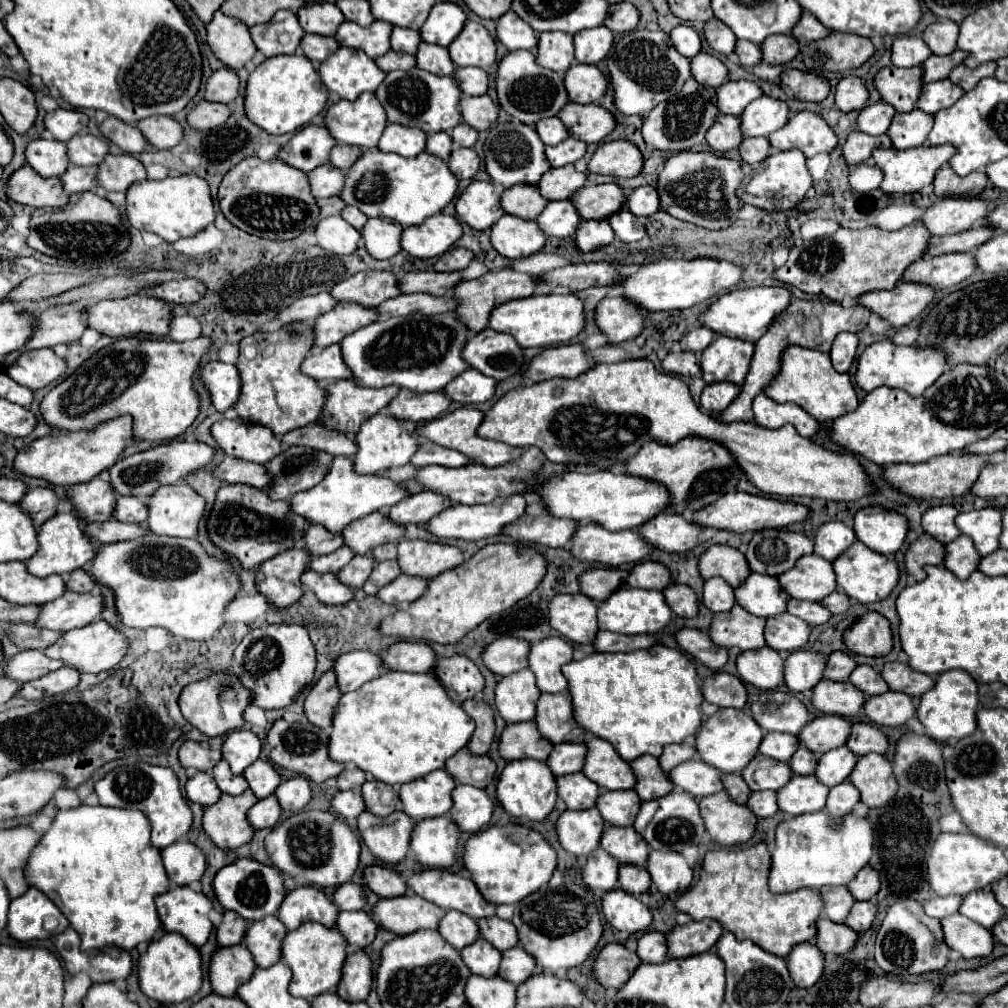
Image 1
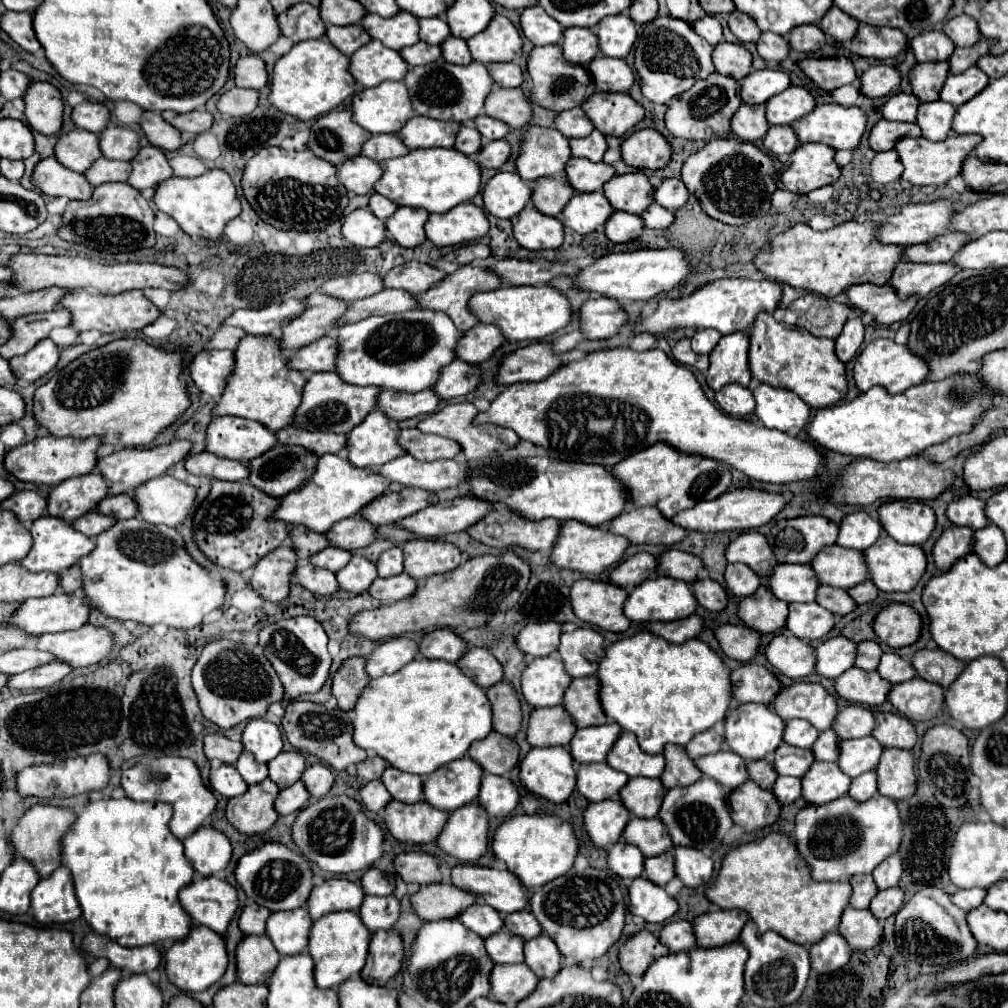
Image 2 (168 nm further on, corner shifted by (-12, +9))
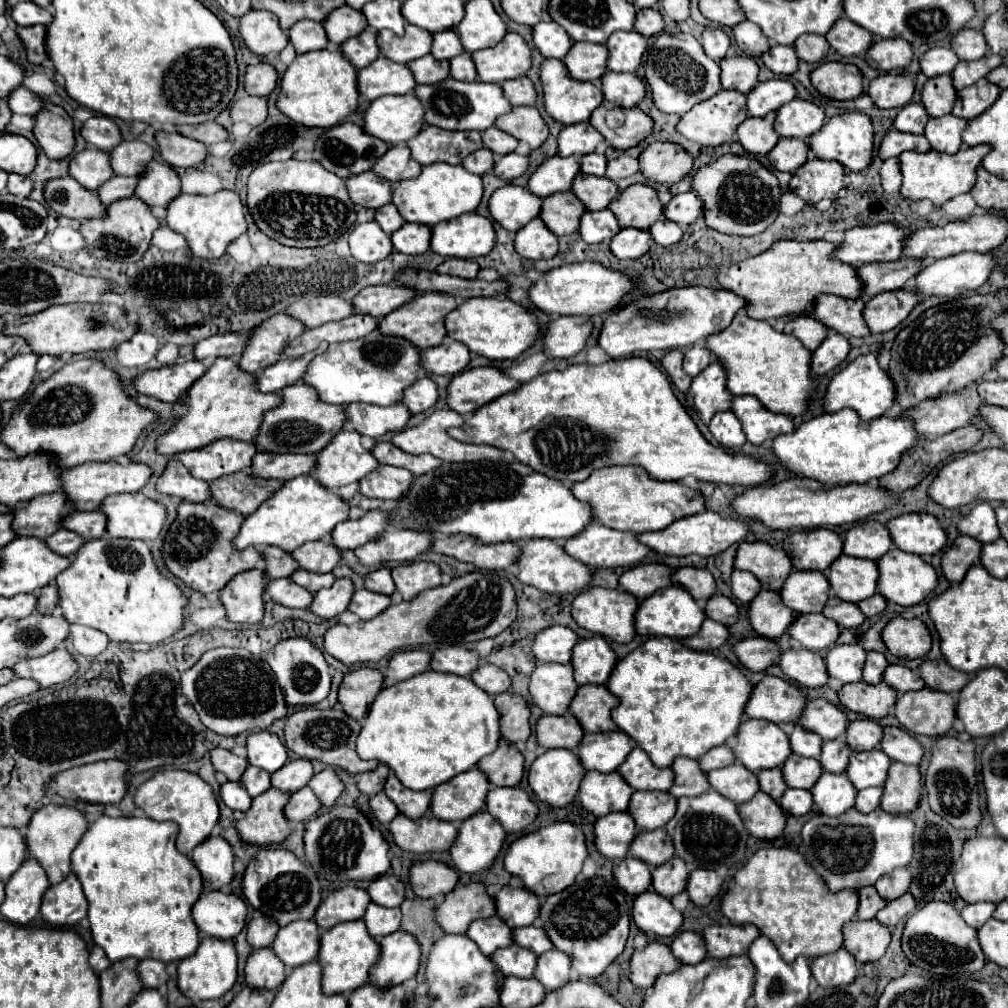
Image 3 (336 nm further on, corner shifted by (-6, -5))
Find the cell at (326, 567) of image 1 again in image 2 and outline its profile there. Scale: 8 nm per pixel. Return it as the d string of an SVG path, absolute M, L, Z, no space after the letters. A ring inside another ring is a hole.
M328 546L328 548L320 550L318 554L314 554L310 558L310 562L314 566L318 566L318 568L326 568L330 572L338 572L350 562L350 558L352 558L352 554L348 550L336 550L336 548Z

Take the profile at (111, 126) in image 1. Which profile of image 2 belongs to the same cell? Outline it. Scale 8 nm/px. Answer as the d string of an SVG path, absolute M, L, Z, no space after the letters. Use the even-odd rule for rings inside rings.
M146 112L142 118L142 130L146 138L158 148L178 150L184 144L182 132L172 124L168 124L160 112Z

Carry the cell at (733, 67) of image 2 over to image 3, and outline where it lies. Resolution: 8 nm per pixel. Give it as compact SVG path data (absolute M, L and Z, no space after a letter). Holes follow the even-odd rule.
M732 56L732 58L722 58L720 60L720 84L722 86L740 86L734 88L736 92L748 94L756 86L758 78L758 66L750 56Z

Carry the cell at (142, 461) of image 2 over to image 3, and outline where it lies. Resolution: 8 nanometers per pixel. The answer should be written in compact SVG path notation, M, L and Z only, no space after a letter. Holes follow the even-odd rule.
M86 462L76 468L62 470L64 492L74 502L76 510L98 510L106 496L120 494L120 492L138 492L148 484L150 478L152 478L152 468L146 464L140 464L140 462L128 462L128 464Z

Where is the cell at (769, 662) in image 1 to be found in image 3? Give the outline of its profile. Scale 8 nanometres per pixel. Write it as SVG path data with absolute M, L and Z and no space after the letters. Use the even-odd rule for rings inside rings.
M790 648L782 652L778 666L788 680L804 688L824 686L828 682L824 660L806 648Z

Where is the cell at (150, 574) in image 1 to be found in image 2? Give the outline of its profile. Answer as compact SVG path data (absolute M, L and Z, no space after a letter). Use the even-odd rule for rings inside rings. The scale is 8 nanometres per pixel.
M140 518L118 520L114 526L96 536L96 548L80 558L78 562L82 570L82 588L84 600L90 608L100 610L104 616L116 620L134 620L138 624L154 626L166 624L170 628L194 628L202 622L202 618L218 610L224 604L224 582L218 576L212 576L208 570L198 566L184 550L184 540L176 528L148 524Z

